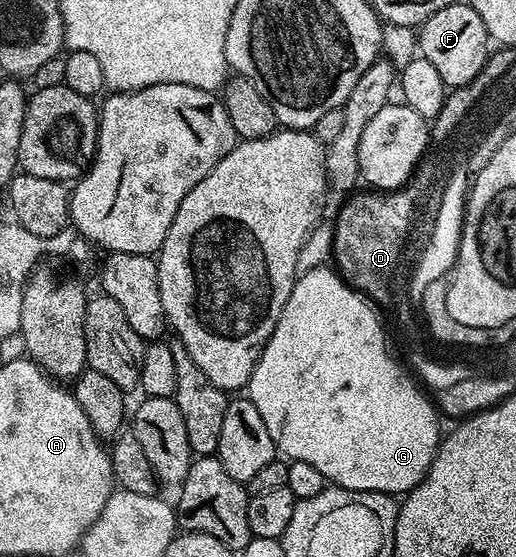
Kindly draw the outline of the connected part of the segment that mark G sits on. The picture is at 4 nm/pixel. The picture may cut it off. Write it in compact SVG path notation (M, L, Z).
M322 265L296 277L295 287L289 292L289 300L285 300L285 308L251 372L251 379L247 381L246 397L251 399L257 412L261 412L261 420L265 420L265 428L269 428L269 436L273 436L276 451L284 459L304 462L312 468L317 468L317 472L321 472L321 476L326 478L328 483L344 490L376 490L392 496L406 495L407 491L413 489L422 478L426 478L431 461L439 451L441 441L439 420L441 421L441 418L437 413L436 403L432 399L430 402L415 387L414 377L411 379L393 359L389 358L391 356L389 351L383 347L370 302L362 298L358 290L347 285L334 269L327 269L326 265Z

